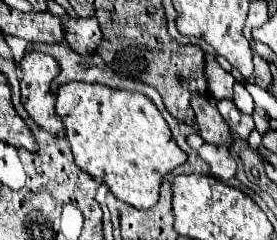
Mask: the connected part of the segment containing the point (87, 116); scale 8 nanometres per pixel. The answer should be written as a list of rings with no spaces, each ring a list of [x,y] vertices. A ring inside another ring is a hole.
[[[66,83],[56,93],[56,115],[66,127],[66,139],[70,141],[76,165],[92,175],[94,179],[108,185],[108,189],[124,203],[136,209],[150,209],[158,201],[158,189],[162,177],[186,161],[186,153],[174,143],[166,119],[160,115],[158,107],[142,93],[118,91],[106,85],[88,83]]]

